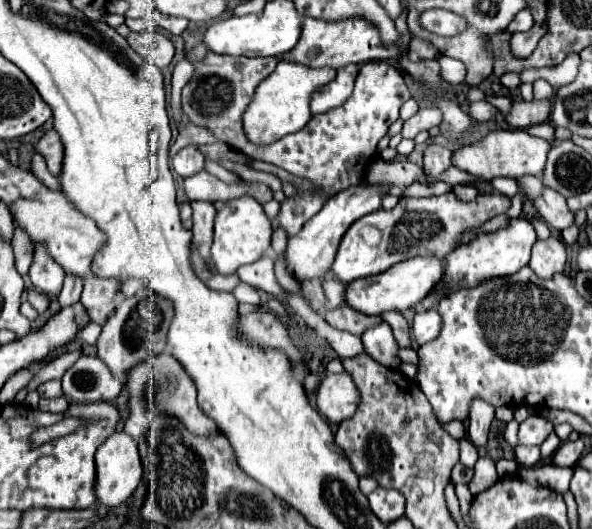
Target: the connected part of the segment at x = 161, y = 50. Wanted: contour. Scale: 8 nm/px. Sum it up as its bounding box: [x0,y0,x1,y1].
[128,33,174,69]

